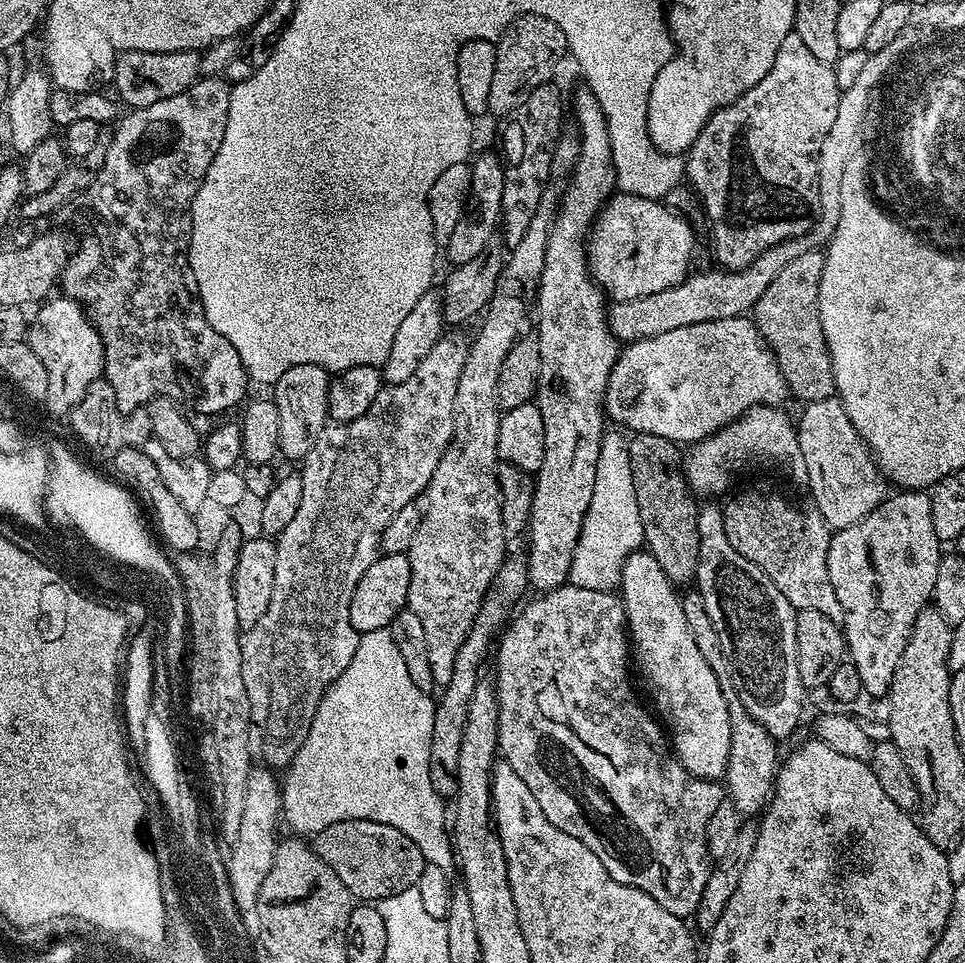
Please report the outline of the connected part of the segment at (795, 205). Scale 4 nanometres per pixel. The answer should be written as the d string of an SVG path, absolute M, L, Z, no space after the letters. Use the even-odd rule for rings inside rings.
M795 30L786 34L782 38L782 46L778 46L778 54L774 54L774 66L750 90L743 92L734 102L730 102L725 108L720 108L704 126L698 134L698 138L692 144L686 153L684 160L684 175L686 177L687 187L695 193L696 199L700 202L703 219L708 219L708 224L712 227L712 252L716 255L716 260L721 269L735 270L750 266L758 254L770 250L770 246L778 246L778 242L793 240L799 236L804 236L814 226L816 214L818 211L818 166L816 159L822 150L822 141L826 134L830 134L830 126L834 126L834 117L838 114L838 102L841 98L841 90L836 81L836 70L833 65L826 62L818 62L814 54L810 54L810 49L802 43L802 38L798 38Z

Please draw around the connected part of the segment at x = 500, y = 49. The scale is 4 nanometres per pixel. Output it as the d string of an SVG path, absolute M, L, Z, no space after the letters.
M519 16L509 24L506 31L495 41L496 65L494 66L494 82L490 82L490 98L488 99L488 112L502 118L514 106L518 106L538 86L549 83L553 79L552 71L560 59L565 59L568 43L550 22L550 18L541 16Z

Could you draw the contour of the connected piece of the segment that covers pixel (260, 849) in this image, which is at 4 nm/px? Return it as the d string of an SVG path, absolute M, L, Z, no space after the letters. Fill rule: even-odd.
M253 770L246 778L246 802L242 805L242 822L238 822L238 834L230 844L232 853L229 851L226 856L230 890L241 913L251 913L256 907L262 878L266 878L276 853L276 823L279 825L281 820L282 784L277 773L272 770Z

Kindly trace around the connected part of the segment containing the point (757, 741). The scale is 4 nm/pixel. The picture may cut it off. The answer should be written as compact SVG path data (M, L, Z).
M696 590L683 593L680 605L682 614L686 614L686 626L690 626L690 634L694 634L694 643L698 646L702 658L710 662L714 674L718 676L718 686L722 688L722 698L728 700L728 713L730 714L730 758L722 777L726 785L727 799L731 800L741 817L752 818L763 813L772 799L772 790L776 782L778 759L776 760L777 737L771 736L767 730L742 706L738 698L738 690L730 682L727 673L726 658L722 654L722 642L718 642L718 633L714 630L714 622L710 622L710 614L706 614L706 606L700 601L700 593Z

